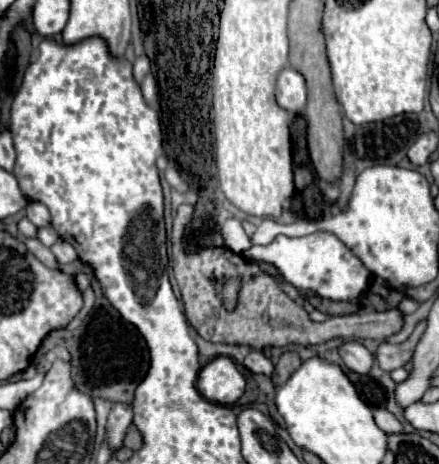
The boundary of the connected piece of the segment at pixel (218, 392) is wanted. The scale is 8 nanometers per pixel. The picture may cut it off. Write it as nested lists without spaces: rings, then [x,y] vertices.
[[[218,357],[212,359],[198,375],[196,387],[202,397],[210,399],[212,403],[234,405],[246,387],[242,373],[236,369],[232,359]]]

